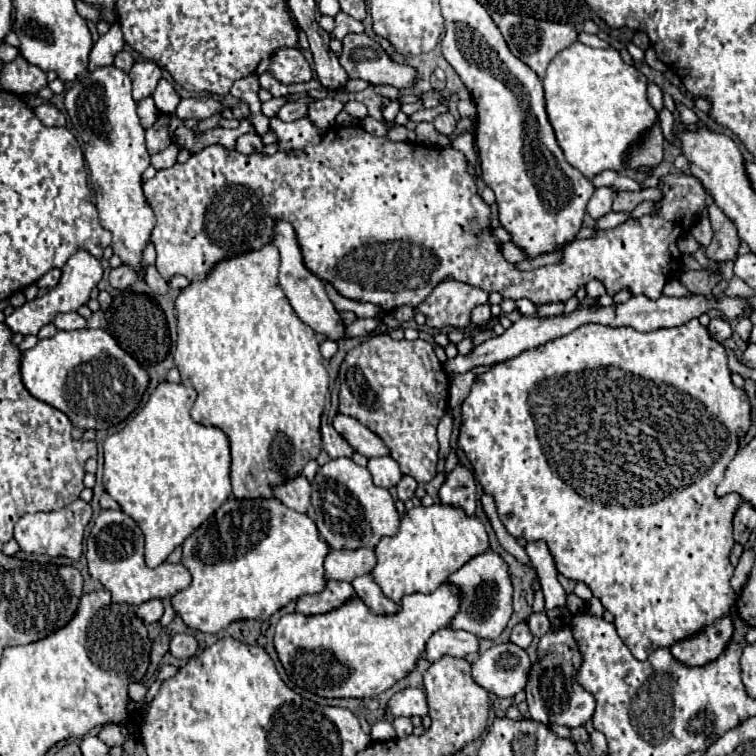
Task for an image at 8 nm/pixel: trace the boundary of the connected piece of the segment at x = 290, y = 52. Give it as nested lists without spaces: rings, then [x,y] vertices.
[[[277,48],[275,52],[271,52],[271,56],[263,60],[263,64],[259,64],[257,74],[263,74],[265,70],[283,84],[307,82],[313,76],[305,56],[297,48]]]

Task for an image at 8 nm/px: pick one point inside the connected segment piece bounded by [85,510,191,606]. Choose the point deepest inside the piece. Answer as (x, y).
(115, 546)

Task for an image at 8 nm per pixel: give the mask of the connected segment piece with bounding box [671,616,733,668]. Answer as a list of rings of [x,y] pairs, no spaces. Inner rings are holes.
[[[725,616],[719,622],[705,628],[695,638],[687,638],[683,642],[673,644],[671,654],[681,664],[689,668],[699,668],[717,660],[731,642],[731,636],[733,636],[733,620]]]

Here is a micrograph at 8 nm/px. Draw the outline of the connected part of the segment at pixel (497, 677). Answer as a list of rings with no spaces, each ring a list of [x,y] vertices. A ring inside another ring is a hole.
[[[507,642],[493,644],[487,652],[483,652],[471,664],[471,674],[473,680],[487,692],[497,698],[511,698],[525,688],[529,668],[531,662],[525,650]]]

